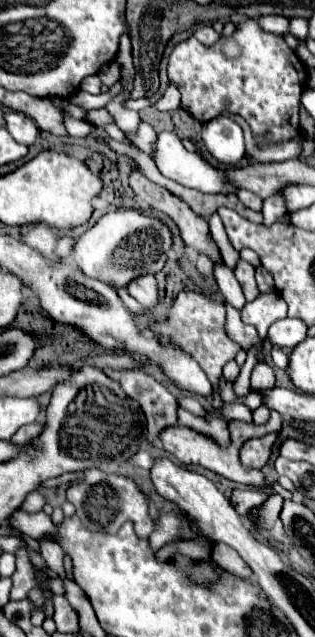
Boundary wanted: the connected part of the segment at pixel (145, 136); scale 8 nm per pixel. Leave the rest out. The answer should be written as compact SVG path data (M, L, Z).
M141 120L137 132L135 132L135 134L125 134L125 136L127 136L127 140L129 140L131 144L135 144L135 146L141 148L145 154L149 154L149 148L153 148L153 136L157 136L157 134L155 134L155 130L151 128L149 122Z

